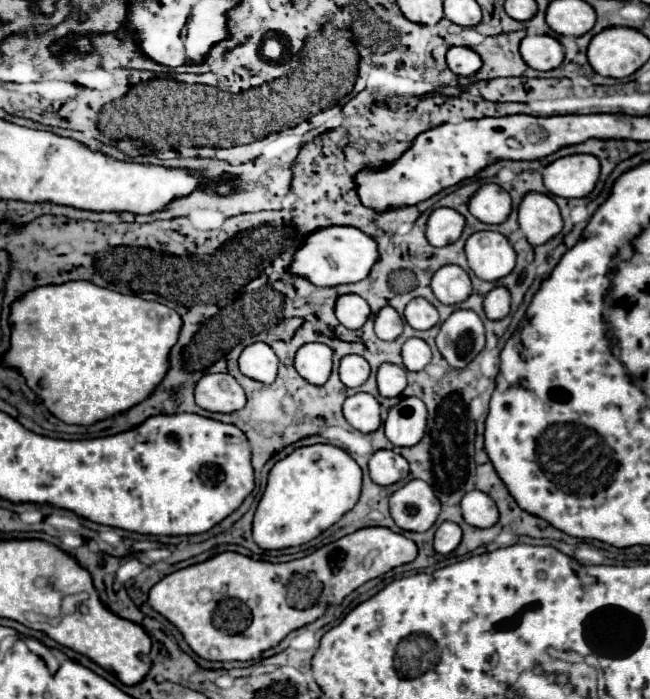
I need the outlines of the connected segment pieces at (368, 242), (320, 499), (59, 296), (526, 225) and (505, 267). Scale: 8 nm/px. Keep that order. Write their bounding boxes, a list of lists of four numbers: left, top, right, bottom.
[[290,227,378,287],[252,445,362,549],[4,281,180,425],[518,193,564,245],[466,231,516,281]]

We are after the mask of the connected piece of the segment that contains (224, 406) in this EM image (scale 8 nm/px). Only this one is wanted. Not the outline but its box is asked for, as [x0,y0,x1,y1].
[196,373,246,413]

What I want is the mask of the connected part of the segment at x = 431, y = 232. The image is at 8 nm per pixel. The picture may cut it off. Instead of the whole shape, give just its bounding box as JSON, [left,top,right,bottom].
[426,207,466,247]

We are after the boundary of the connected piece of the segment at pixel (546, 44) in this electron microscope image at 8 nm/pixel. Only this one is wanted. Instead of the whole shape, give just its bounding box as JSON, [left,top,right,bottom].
[520,35,564,71]

